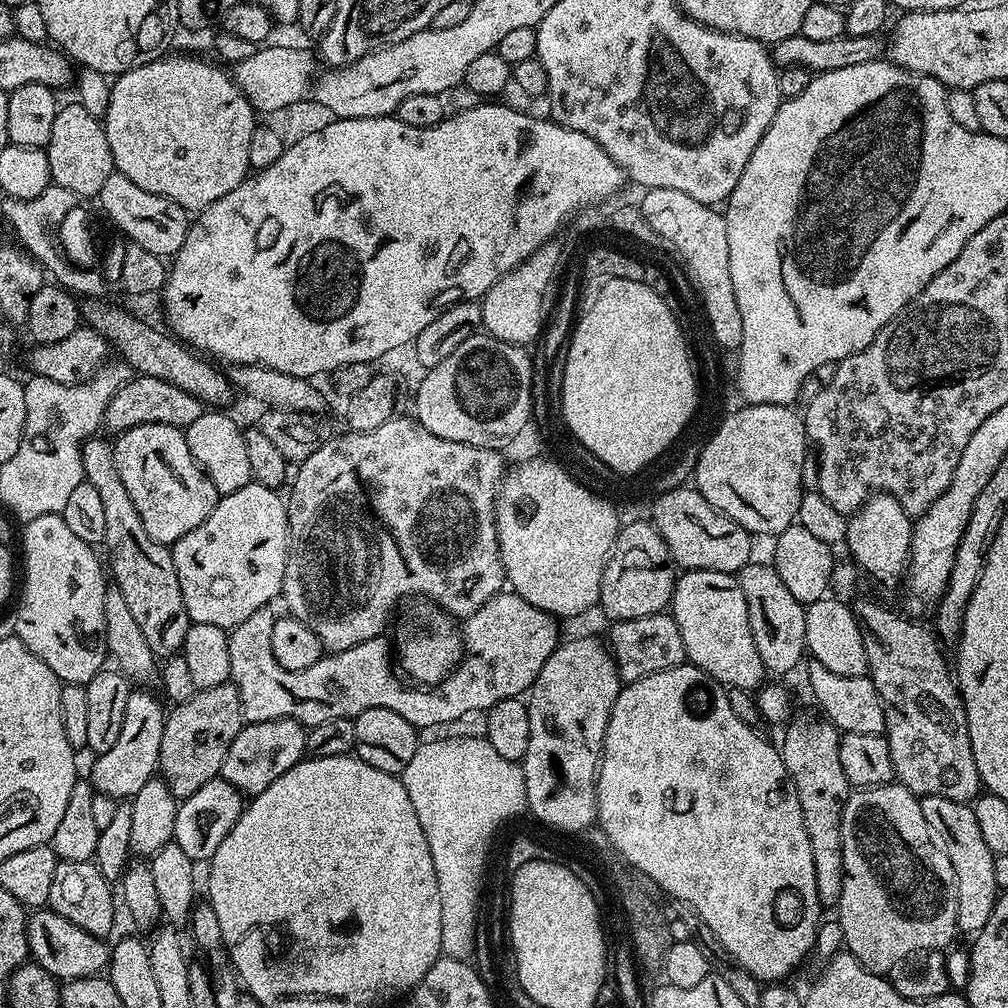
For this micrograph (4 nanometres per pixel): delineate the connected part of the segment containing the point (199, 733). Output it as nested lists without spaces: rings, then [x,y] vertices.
[[[230,682],[222,686],[199,689],[189,700],[177,703],[172,709],[164,718],[158,772],[170,786],[172,793],[177,798],[184,799],[194,794],[206,782],[219,777],[226,751],[243,728],[244,719],[241,714],[240,695],[237,688]]]

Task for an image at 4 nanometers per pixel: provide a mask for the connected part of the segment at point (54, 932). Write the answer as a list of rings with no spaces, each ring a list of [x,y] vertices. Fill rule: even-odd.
[[[36,910],[29,915],[28,948],[31,959],[61,982],[101,975],[110,957],[109,945],[101,937],[82,930],[82,926],[74,926],[74,922],[51,910]]]

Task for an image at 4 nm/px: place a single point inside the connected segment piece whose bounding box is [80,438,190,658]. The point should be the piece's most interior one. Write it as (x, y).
(143, 569)

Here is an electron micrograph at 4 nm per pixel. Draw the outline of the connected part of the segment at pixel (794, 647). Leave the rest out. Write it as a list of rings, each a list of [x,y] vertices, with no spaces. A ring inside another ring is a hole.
[[[749,562],[738,573],[742,594],[746,594],[746,610],[750,618],[754,646],[758,646],[758,658],[762,658],[769,673],[792,672],[799,666],[800,659],[802,664],[808,647],[805,605],[800,604],[798,598],[790,594],[790,590],[786,590],[786,582],[778,578],[776,569],[771,563],[756,563]]]

